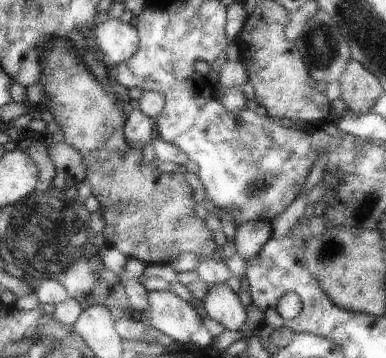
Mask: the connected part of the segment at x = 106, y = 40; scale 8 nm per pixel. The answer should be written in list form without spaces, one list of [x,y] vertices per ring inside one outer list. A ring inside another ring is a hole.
[[[109,19],[96,26],[95,44],[106,56],[108,66],[124,64],[138,50],[138,32],[120,19]]]

